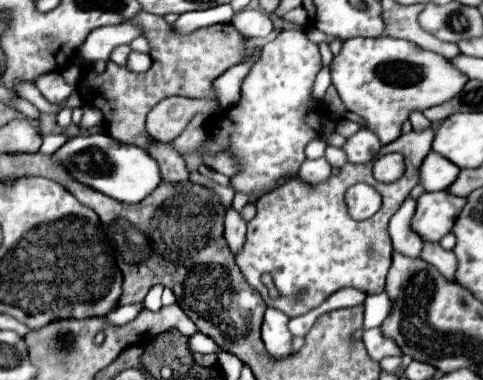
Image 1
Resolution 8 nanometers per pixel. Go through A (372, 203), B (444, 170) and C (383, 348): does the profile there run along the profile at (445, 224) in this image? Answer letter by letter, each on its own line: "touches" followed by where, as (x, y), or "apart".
A: apart
B: touches (435, 191)
C: apart

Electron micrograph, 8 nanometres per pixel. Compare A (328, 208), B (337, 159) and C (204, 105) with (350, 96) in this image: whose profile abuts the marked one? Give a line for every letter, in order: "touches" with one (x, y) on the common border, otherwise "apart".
A: touches (392, 141)
B: apart
C: apart

